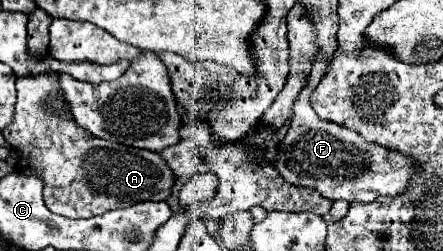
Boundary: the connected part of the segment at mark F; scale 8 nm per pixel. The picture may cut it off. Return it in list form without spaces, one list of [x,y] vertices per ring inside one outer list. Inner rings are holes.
[[[320,58],[312,68],[306,86],[294,102],[294,116],[278,152],[276,166],[284,180],[296,186],[308,186],[324,194],[330,200],[346,202],[374,202],[380,196],[400,196],[408,190],[410,180],[420,174],[416,158],[408,154],[388,150],[374,142],[366,142],[358,132],[346,126],[320,120],[310,104],[310,94],[324,76],[324,64]]]

